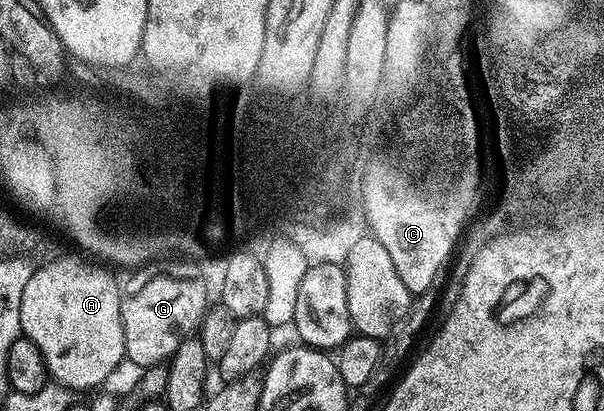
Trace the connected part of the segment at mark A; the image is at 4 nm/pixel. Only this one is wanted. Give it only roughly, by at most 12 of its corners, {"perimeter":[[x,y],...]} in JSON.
{"perimeter":[[75,254],[33,270],[20,329],[79,391],[126,356],[121,284]]}

